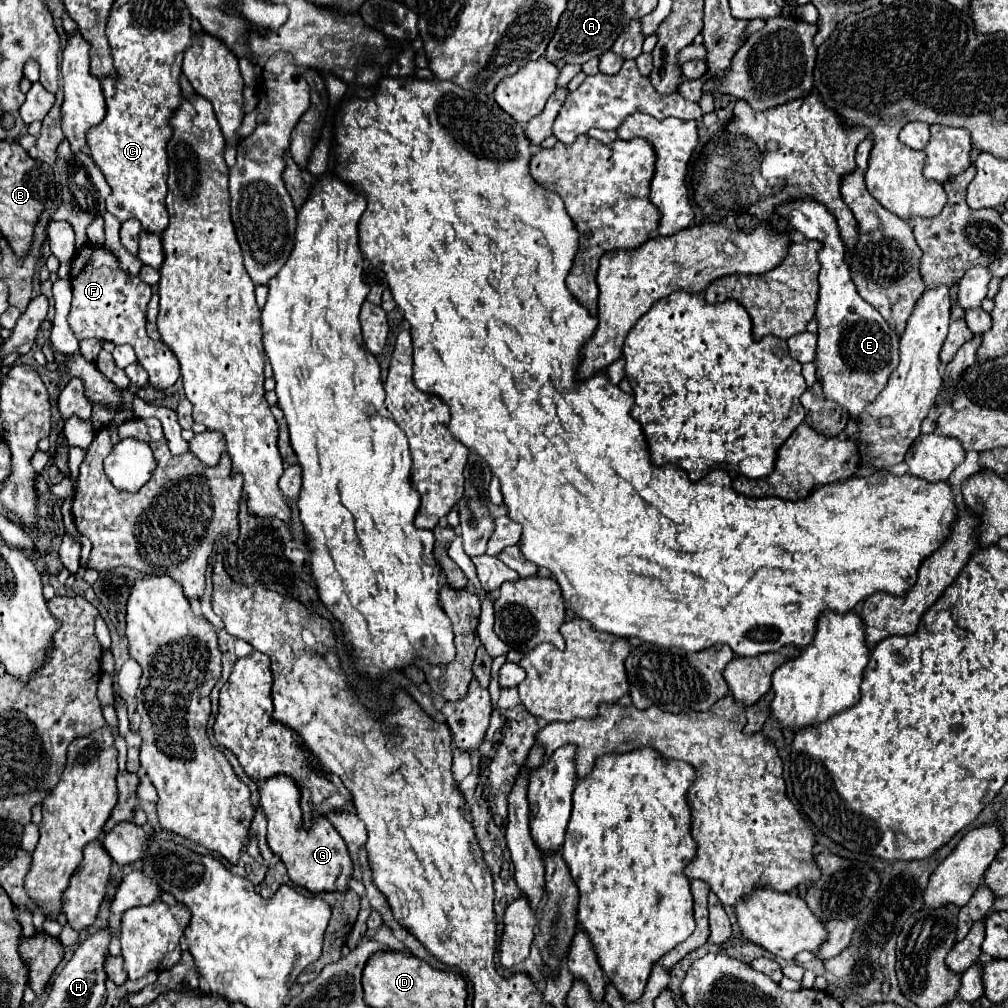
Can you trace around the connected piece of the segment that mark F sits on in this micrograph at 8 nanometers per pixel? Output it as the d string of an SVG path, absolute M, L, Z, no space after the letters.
M92 244L76 250L70 260L70 284L72 308L68 324L78 340L96 338L112 344L130 344L136 350L138 362L150 374L150 384L158 390L170 388L180 378L178 360L172 350L160 340L150 340L146 334L146 306L152 296L150 286L138 276L128 276L110 250Z

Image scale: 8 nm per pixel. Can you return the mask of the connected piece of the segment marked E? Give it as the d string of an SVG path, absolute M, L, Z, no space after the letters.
M812 198L806 200L796 200L796 202L786 202L778 208L780 216L784 216L796 230L800 230L808 240L818 240L822 242L822 250L818 252L818 262L820 262L820 298L818 298L818 308L816 308L816 320L818 320L818 352L816 352L816 374L818 380L824 386L824 394L838 402L842 408L850 412L850 416L860 416L860 412L866 408L866 404L874 402L874 398L884 390L892 370L898 364L898 336L896 332L888 326L888 322L880 316L880 312L870 306L866 300L860 298L856 292L856 286L850 278L850 268L844 262L844 244L840 240L840 232L836 226L834 216L822 206L816 204Z

